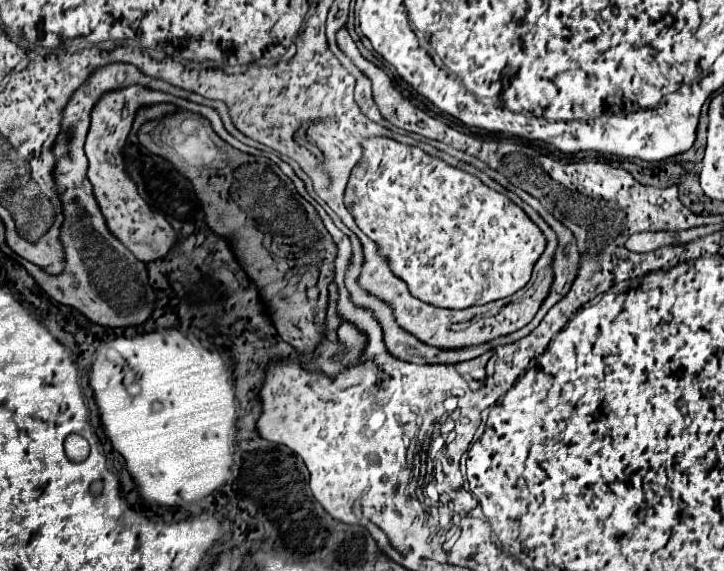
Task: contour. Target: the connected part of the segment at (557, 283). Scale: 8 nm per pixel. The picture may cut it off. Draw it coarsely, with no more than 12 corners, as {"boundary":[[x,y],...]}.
{"boundary":[[540,203],[534,207],[558,233],[552,285],[538,321],[566,295],[574,281],[576,241]]}

